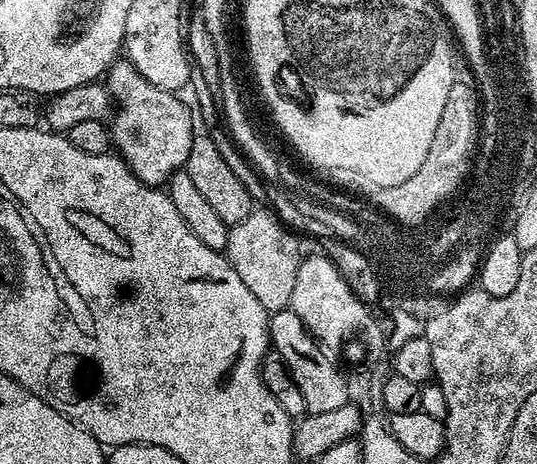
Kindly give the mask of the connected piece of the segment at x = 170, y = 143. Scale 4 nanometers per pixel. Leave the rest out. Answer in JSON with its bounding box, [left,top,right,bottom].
[104,59,196,186]

